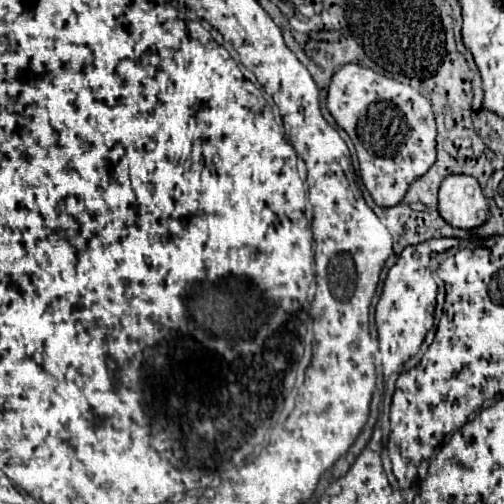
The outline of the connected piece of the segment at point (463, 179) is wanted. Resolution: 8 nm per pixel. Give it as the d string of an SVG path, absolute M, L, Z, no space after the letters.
M464 174L444 178L438 192L438 212L446 224L472 230L478 226L478 210L488 210L488 202L476 178Z

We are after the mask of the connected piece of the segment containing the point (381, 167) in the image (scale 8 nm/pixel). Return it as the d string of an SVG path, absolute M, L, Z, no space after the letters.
M344 64L334 76L328 86L328 110L342 126L348 136L352 138L360 162L360 176L368 192L372 194L374 202L378 206L394 206L398 204L408 186L422 174L428 172L428 168L436 162L436 122L430 108L430 100L426 100L418 90L396 82L392 78L386 78L382 74L376 74L374 70L360 66L360 64Z

